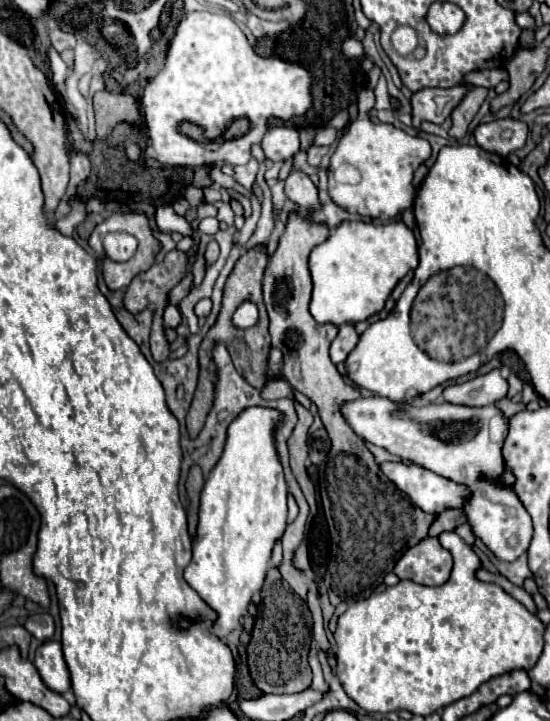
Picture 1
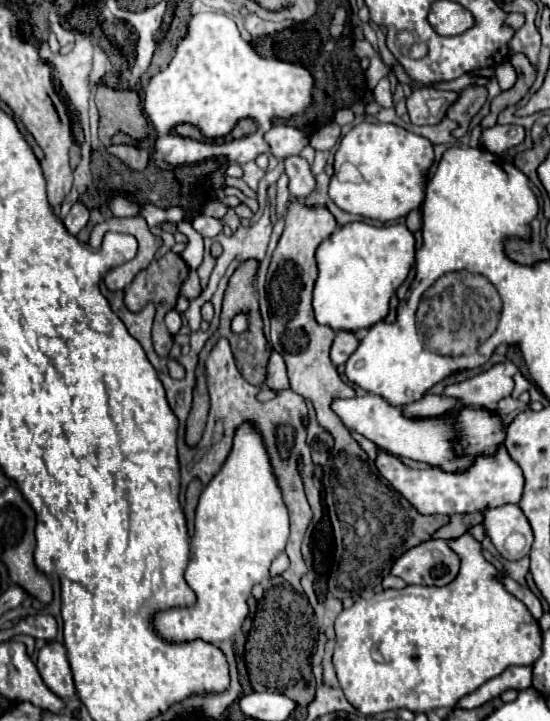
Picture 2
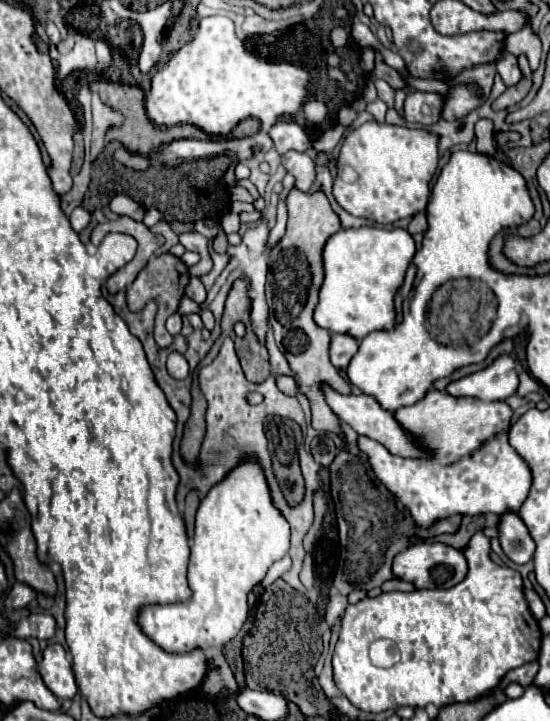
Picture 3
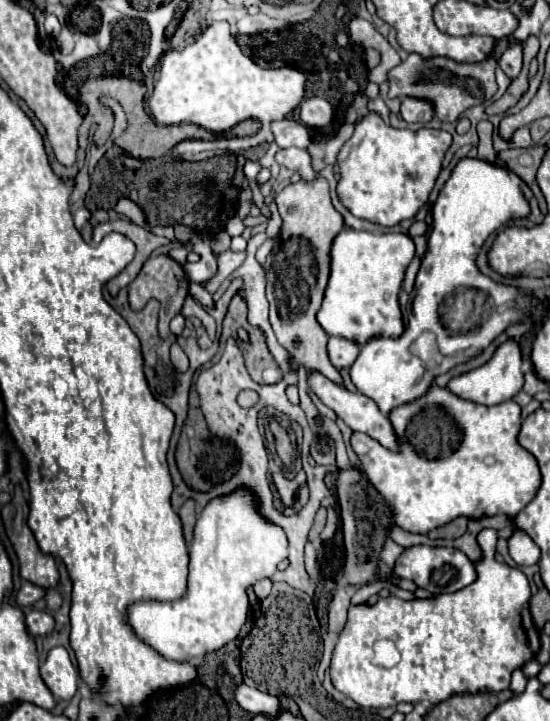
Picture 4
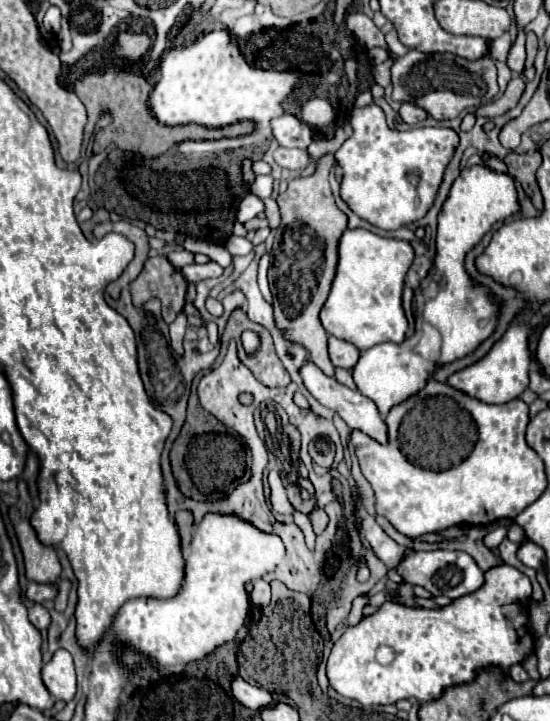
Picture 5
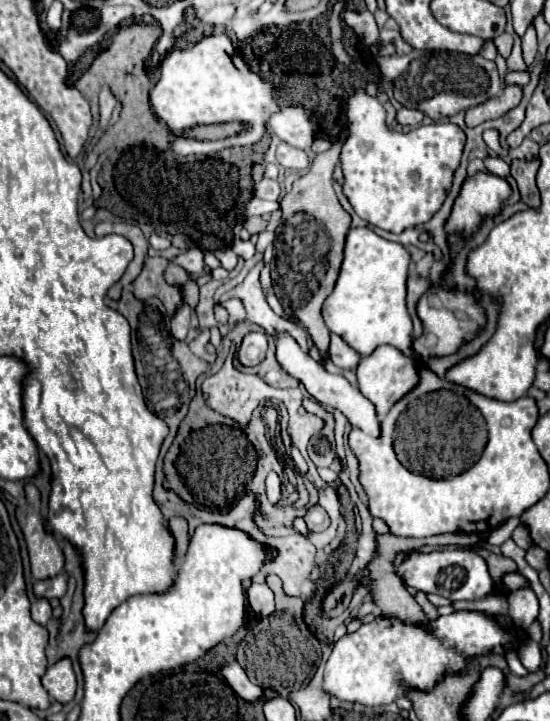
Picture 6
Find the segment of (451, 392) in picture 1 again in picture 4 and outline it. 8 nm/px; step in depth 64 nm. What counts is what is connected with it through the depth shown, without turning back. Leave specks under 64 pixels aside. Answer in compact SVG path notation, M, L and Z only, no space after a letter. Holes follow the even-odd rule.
M504 342L496 354L492 356L490 362L486 362L482 368L476 368L468 374L462 374L458 378L452 378L448 382L448 390L460 398L466 398L466 400L474 400L478 404L500 404L500 402L506 402L510 400L514 394L520 392L522 384L524 384L524 378L522 378L522 370L520 370L520 364L522 364L522 356L520 356L520 350L518 350L518 344L514 342Z

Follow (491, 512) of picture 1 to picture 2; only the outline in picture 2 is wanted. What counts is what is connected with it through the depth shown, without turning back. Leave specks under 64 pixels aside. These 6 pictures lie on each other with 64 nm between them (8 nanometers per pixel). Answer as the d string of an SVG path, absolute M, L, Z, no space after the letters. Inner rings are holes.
M366 394L364 398L356 396L348 400L334 400L332 408L350 430L372 440L382 450L394 452L400 458L424 462L444 472L466 472L472 466L472 460L478 456L492 456L496 448L506 440L504 420L494 408L486 410L464 406L446 412L444 416L432 416L432 420L412 420L404 416L402 406L392 406L376 394ZM502 504L482 510L486 536L506 560L528 556L534 541L532 526L518 504Z

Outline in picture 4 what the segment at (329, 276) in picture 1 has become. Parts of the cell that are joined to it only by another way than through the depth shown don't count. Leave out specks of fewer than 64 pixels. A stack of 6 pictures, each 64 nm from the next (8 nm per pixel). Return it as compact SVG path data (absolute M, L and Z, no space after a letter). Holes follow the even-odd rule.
M344 228L330 248L330 278L316 314L318 324L330 336L348 338L356 344L366 344L372 336L400 336L404 324L398 292L412 258L414 242L404 232L372 234Z

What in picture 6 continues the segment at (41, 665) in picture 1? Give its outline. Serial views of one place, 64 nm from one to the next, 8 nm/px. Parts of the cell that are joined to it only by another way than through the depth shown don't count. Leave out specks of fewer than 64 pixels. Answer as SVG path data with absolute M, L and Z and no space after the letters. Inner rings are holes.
M68 656L60 658L56 664L48 666L46 674L42 676L42 686L48 690L48 694L66 704L74 698L76 694L76 676L72 670L72 662Z

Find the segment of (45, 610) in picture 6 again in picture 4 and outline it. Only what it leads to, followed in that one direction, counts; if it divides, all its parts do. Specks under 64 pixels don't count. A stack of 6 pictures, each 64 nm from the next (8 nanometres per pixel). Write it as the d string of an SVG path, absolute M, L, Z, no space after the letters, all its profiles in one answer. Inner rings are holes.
M33 608L26 615L26 628L32 636L48 636L54 629L55 621L51 614Z

